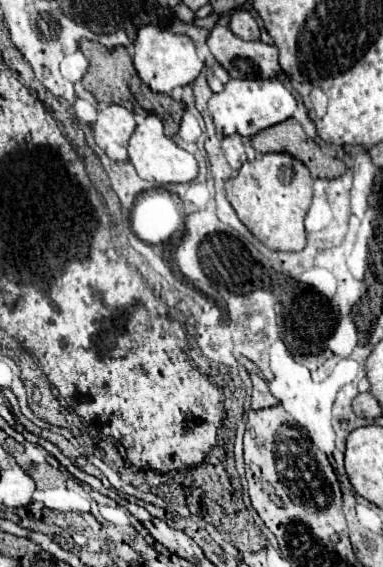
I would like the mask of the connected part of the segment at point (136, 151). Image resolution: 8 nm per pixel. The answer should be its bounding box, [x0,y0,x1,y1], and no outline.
[129,114,199,186]

